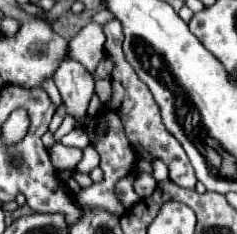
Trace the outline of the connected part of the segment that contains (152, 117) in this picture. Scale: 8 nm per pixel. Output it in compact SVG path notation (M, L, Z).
M115 18L105 22L103 24L103 34L107 38L105 40L105 54L113 62L113 72L111 72L113 96L111 96L109 102L103 104L103 112L101 112L101 120L107 124L107 132L101 132L99 138L93 142L95 150L101 156L99 168L103 170L103 182L91 184L89 188L81 190L77 194L77 202L81 204L83 210L105 210L105 212L121 216L125 212L125 208L123 208L123 204L119 202L119 198L115 194L115 184L117 184L117 180L121 180L125 174L131 172L131 166L137 160L137 152L145 150L155 160L163 160L167 164L167 168L169 168L169 180L175 182L181 188L195 188L197 178L195 178L193 166L191 166L183 146L163 126L159 106L153 100L151 92L137 78L135 70L129 66L129 62L123 56L123 50L121 50L121 42L123 42L121 24Z

